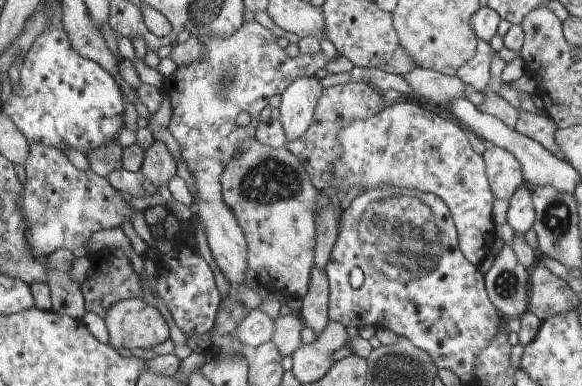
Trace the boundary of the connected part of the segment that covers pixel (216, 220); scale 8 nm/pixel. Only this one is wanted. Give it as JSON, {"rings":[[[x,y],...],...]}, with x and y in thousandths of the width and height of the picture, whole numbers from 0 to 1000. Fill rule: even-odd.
{"rings":[[[440,52],[419,54],[418,67],[388,101],[361,91],[340,96],[340,106],[354,127],[351,148],[326,168],[304,171],[302,184],[284,202],[280,231],[294,251],[296,277],[296,303],[287,332],[306,365],[311,402],[330,453],[337,490],[333,534],[340,539],[338,560],[354,598],[364,666],[395,736],[392,764],[385,767],[376,795],[369,847],[363,855],[363,902],[369,922],[412,925],[431,915],[431,904],[411,878],[411,847],[423,826],[423,801],[409,801],[412,785],[399,759],[405,759],[405,744],[419,728],[424,619],[412,580],[402,567],[397,536],[385,526],[383,440],[414,381],[424,376],[424,363],[438,355],[447,293],[460,272],[464,251],[485,244],[509,202],[540,197],[569,153],[553,130],[540,142],[497,148],[488,127],[478,122],[467,78]],[[414,290],[428,293],[428,324],[412,326],[407,319]]]}

